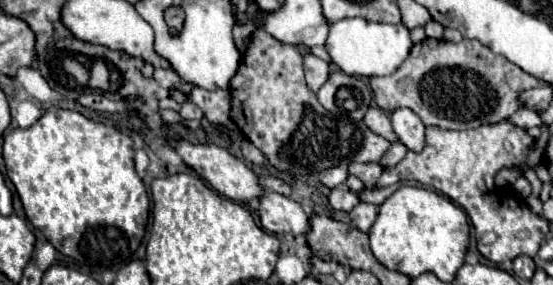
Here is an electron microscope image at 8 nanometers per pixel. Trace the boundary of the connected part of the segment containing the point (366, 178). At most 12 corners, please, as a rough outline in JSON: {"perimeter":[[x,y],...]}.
{"perimeter":[[353,162],[349,172],[365,182],[365,188],[375,188],[383,168],[371,164]]}

